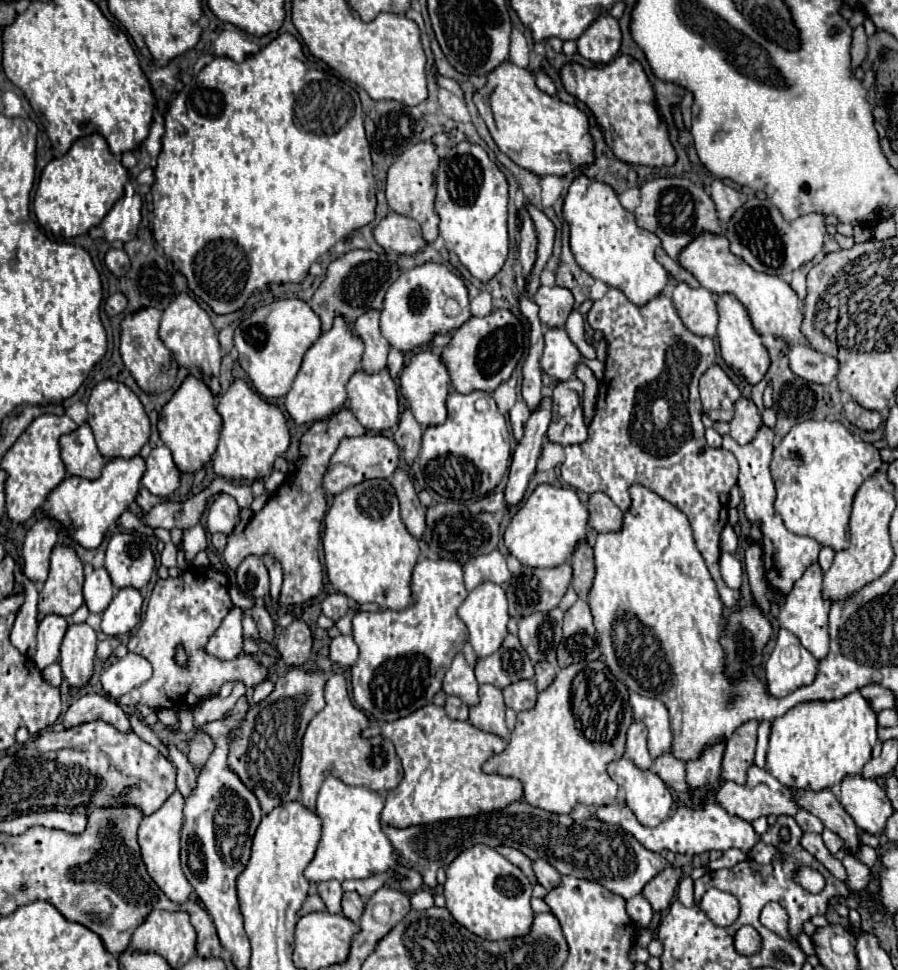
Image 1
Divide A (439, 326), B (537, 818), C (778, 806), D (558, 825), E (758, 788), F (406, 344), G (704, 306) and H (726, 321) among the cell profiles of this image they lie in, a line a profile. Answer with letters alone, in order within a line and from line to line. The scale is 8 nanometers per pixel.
A F
B D
C E
G
H

